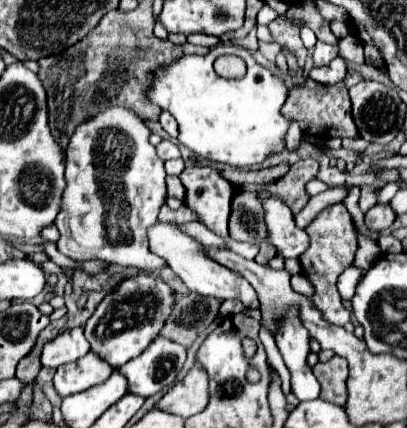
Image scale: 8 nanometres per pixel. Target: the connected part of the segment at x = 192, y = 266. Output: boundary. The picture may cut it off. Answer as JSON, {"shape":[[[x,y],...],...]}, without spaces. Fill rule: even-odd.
{"shape":[[[155,223],[149,229],[149,247],[153,253],[161,255],[167,265],[183,279],[183,283],[189,287],[189,291],[199,293],[203,297],[215,297],[215,299],[235,299],[241,301],[247,309],[259,309],[259,295],[257,291],[251,287],[251,283],[247,283],[241,275],[237,275],[231,269],[221,267],[219,263],[215,263],[213,259],[209,259],[203,253],[203,245],[197,243],[195,239],[179,233],[171,223]]]}

